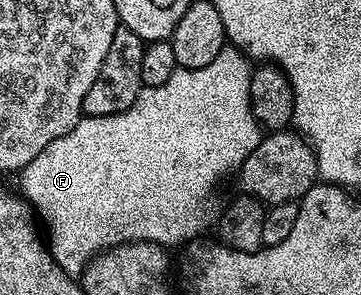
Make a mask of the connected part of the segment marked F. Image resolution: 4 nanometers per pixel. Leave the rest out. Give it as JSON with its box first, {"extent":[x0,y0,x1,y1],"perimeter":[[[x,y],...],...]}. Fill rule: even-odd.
{"extent":[18,46,261,277],"perimeter":[[[225,46],[209,66],[179,68],[169,82],[144,88],[137,94],[137,102],[121,114],[80,116],[69,134],[53,138],[23,168],[18,177],[21,195],[37,210],[51,256],[65,274],[82,277],[83,269],[99,253],[118,244],[148,240],[164,246],[186,246],[198,241],[199,235],[216,223],[217,208],[215,212],[211,195],[230,172],[238,173],[261,139],[261,126],[255,121],[249,94],[252,67],[252,61],[238,48]]]}

